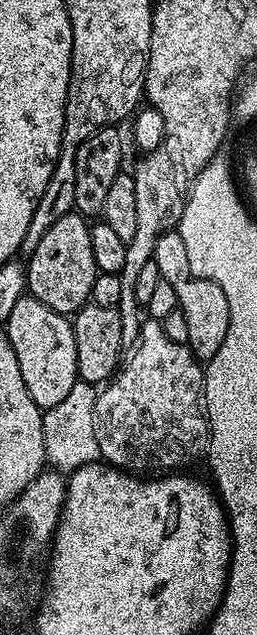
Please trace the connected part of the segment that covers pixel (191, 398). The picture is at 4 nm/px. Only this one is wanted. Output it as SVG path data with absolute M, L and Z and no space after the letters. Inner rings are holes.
M150 317L142 320L139 341L132 351L135 352L126 356L114 378L97 394L95 428L99 454L110 466L128 473L175 473L187 469L209 451L200 360L186 343L169 341L162 322Z

